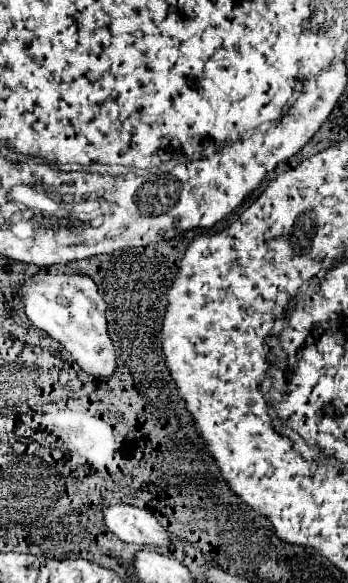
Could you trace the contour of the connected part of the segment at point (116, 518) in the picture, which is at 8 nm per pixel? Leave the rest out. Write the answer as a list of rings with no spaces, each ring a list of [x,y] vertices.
[[[115,504],[105,510],[105,524],[123,542],[171,550],[167,530],[149,510],[141,510],[131,504]]]

